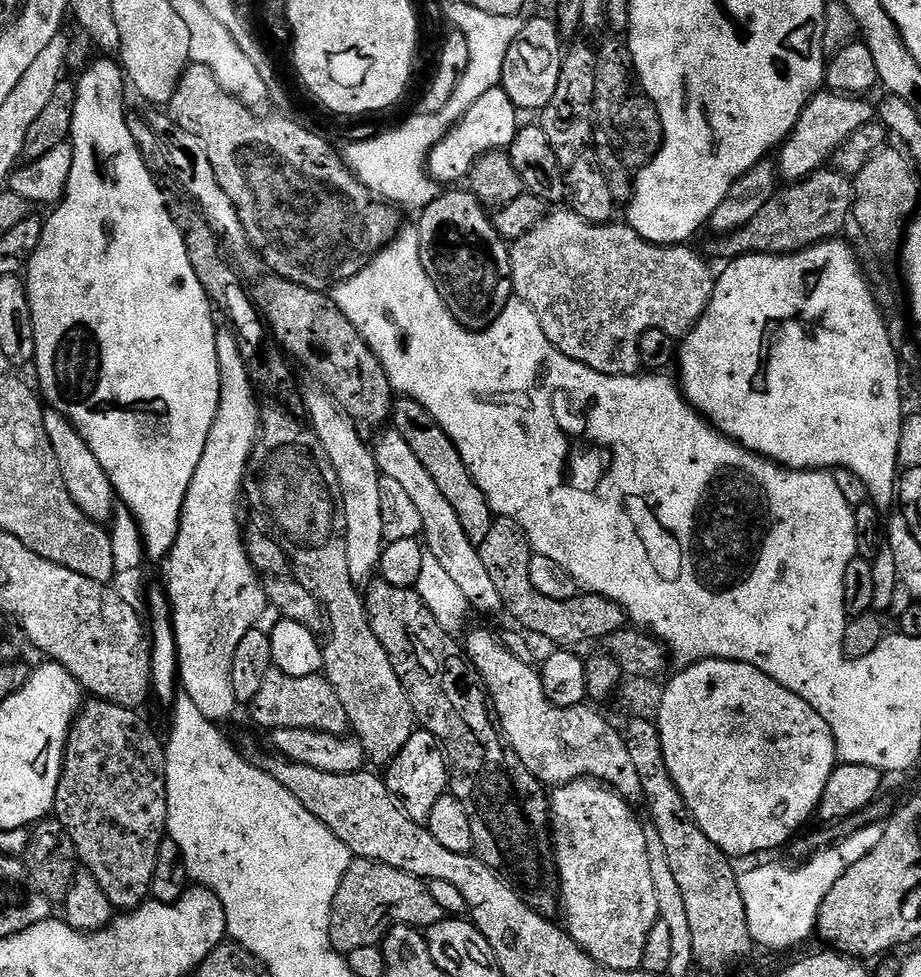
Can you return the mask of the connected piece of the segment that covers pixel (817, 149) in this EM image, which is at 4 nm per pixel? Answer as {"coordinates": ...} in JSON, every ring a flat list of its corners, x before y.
{"coordinates":[[827,90,817,92,811,102,802,110,792,135,784,141,779,149,779,175,783,179,785,176,785,181,799,182,825,167,838,150,838,146,842,146,842,142,846,142,846,138,850,138,850,134,854,134,854,130,873,123,874,112,872,116,872,108,866,101,867,99,864,98,845,96,838,92]]}

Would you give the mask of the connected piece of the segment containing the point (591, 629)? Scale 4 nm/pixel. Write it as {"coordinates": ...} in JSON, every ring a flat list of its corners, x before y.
{"coordinates":[[496,516,490,526,490,534,478,546,480,557,489,572,494,586,504,603,503,611,509,612,522,627,544,640,553,640,553,645,564,650,572,650,575,644,584,644,587,640,604,641,607,636,626,627,626,613,618,602,605,596,578,594,572,600,551,600,546,594,534,590,530,582,530,562,533,558,532,547,518,522,508,516]]}

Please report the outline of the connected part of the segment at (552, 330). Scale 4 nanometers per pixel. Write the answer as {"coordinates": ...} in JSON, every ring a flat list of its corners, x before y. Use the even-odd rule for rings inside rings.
{"coordinates":[[571,210,563,211,553,211,545,216,542,222,538,222,538,226,534,226,526,235,518,238,511,245,512,291,515,299,526,302,526,306,530,306,530,310,534,310,534,314,538,314,538,322,542,322,542,330,546,334,546,338,550,338,552,345,558,350,562,350,562,354,566,354,566,358,574,358,574,362,582,362,582,366,590,366,590,370,598,370,598,374,610,374,611,376,637,375,641,371,640,355,638,354,640,335,646,330,657,328,658,330,666,330,666,334,677,338,687,336,690,329,702,318,706,306,712,301,712,291,716,285,714,272,708,269,707,262,692,249,692,246,651,244,646,242,646,238,642,238,626,222,620,222,620,224,619,222,588,224,578,213]]}

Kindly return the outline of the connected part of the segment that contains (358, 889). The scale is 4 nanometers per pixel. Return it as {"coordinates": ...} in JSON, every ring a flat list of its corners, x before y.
{"coordinates":[[356,858,342,878,338,894,334,894,330,938,337,952,347,954,358,950,358,946,379,945,385,934,399,924,427,930,445,916,442,906,434,902,425,881,414,874,406,874,406,870,394,870,389,864]]}

